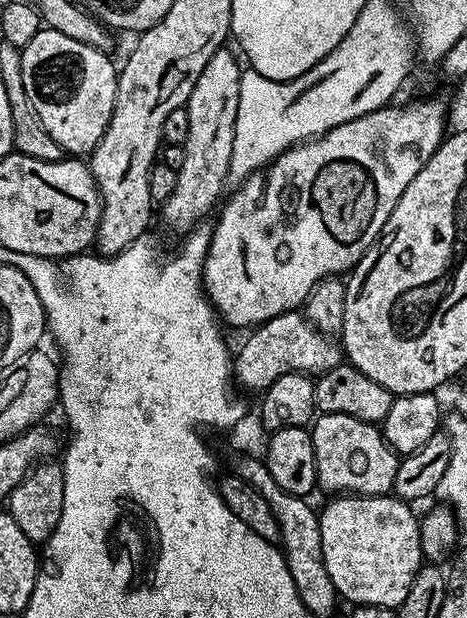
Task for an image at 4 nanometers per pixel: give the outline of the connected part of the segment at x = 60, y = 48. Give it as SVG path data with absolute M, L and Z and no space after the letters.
M44 29L21 49L21 81L25 81L25 93L49 137L63 147L64 152L75 157L83 157L94 151L101 141L109 121L113 117L115 98L117 97L117 67L111 64L112 56L106 51L73 41L65 33Z

